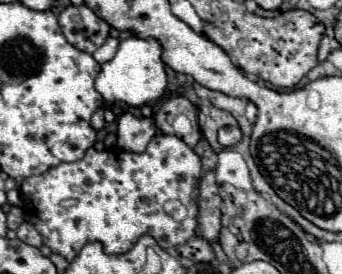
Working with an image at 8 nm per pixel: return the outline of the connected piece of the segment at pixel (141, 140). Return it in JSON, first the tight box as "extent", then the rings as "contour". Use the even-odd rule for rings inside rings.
{"extent":[118,111,156,153],"contour":[[[126,111],[118,117],[118,145],[132,153],[142,153],[150,139],[156,135],[154,121],[146,117],[134,117]]]}

